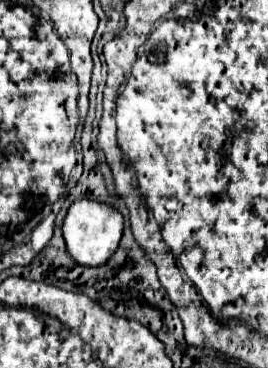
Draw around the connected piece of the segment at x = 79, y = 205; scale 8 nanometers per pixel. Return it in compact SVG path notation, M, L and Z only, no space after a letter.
M83 199L83 201L75 201L69 207L61 231L67 253L71 255L71 259L75 259L75 263L79 263L81 267L101 267L103 263L107 263L107 259L111 259L111 255L119 247L123 235L123 217L111 205Z

